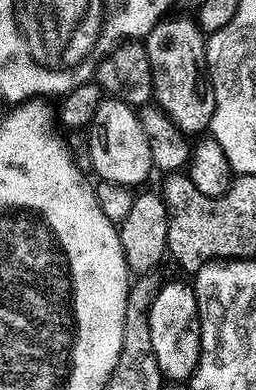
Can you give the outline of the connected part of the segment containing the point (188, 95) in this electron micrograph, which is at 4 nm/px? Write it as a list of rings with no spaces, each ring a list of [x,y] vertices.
[[[174,17],[158,22],[144,39],[152,68],[153,101],[183,134],[198,136],[209,127],[214,115],[214,89],[210,87],[210,74],[206,71],[207,35],[198,29],[193,17]]]

